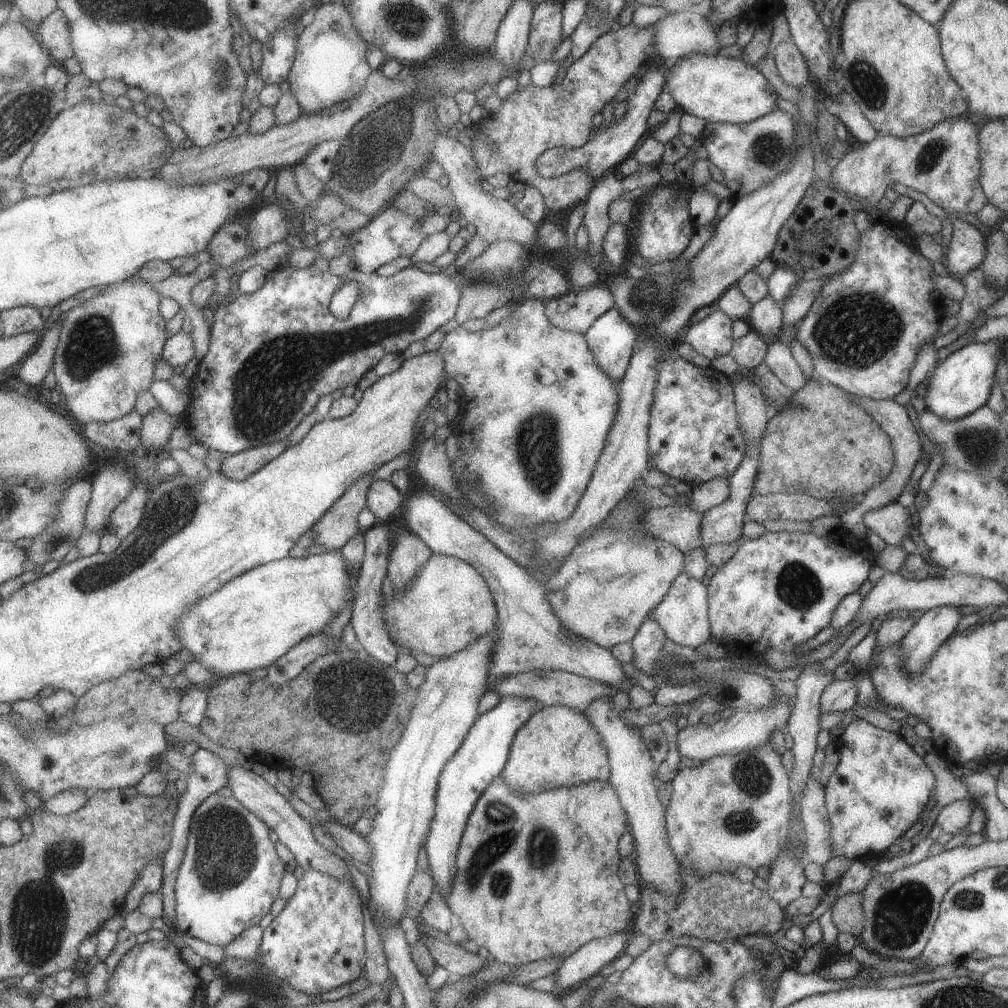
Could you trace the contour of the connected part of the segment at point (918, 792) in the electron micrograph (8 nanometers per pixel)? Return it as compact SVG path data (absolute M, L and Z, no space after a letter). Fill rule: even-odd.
M860 717L849 722L847 726L844 727L843 732L839 737L839 763L835 768L835 771L827 784L824 787L824 802L825 810L827 810L827 824L829 824L829 838L831 838L831 857L835 856L845 856L845 858L860 859L861 856L873 856L873 854L881 854L884 850L887 850L889 846L896 841L899 841L900 837L915 823L917 819L921 816L921 812L924 810L925 805L930 799L930 792L935 787L935 778L931 773L931 770L925 765L922 758L917 756L913 751L913 748L905 742L902 736L896 732L885 732L885 730L880 730L875 726L871 726L869 722L865 722Z

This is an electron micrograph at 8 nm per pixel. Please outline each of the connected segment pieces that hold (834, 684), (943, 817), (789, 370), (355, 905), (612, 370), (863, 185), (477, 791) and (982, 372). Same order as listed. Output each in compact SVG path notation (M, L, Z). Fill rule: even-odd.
M833 680L825 686L819 700L820 713L845 712L857 706L855 680Z
M972 798L967 800L957 800L947 806L943 806L938 812L932 812L935 815L935 823L941 828L942 835L949 837L949 834L955 835L960 831L965 831L969 824L969 817L974 811Z
M775 340L775 342L768 343L764 363L790 392L805 386L806 380L783 341Z
M309 869L299 879L296 892L288 900L285 908L265 928L261 948L254 959L227 955L223 945L207 944L204 952L207 954L210 964L219 968L228 982L241 980L243 986L257 986L266 978L269 982L269 977L276 977L276 979L287 981L292 988L299 992L320 995L362 977L361 974L363 974L365 962L367 962L363 900L361 900L359 890L355 888L351 878L341 880L341 878L338 879L317 869Z
M613 306L598 316L583 335L601 372L619 383L632 353L636 328Z
M969 114L953 120L941 120L933 128L908 138L893 136L875 137L869 144L861 143L861 148L845 152L831 170L831 189L842 195L850 194L865 199L871 206L876 206L883 197L886 188L892 183L899 183L907 188L924 194L933 204L949 212L976 214L986 206L987 199L979 186L979 146L977 146L977 128L969 121Z
M522 696L500 697L498 703L489 711L480 714L468 732L464 743L456 755L448 762L441 773L441 782L437 790L437 816L433 820L431 832L426 842L428 864L436 886L441 886L444 896L453 890L453 880L457 876L457 854L461 840L464 840L469 818L473 815L476 801L484 794L485 788L496 779L504 764L508 762L512 738L533 713L535 700Z
M998 340L979 344L971 342L951 353L945 360L938 361L929 372L929 380L923 392L925 411L941 420L959 420L984 406L993 386L995 364L1004 356L1004 350L1004 346Z

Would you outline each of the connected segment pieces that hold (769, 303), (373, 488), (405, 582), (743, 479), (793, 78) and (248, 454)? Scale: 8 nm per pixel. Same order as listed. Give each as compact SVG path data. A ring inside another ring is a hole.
M767 294L758 300L746 316L751 328L764 338L780 334L782 330L782 310Z
M375 480L368 490L368 508L377 521L391 518L399 508L404 508L407 496L389 480Z
M405 528L396 531L388 576L393 588L402 593L413 584L435 552L419 535Z
M749 445L745 454L736 468L736 471L730 476L730 493L729 496L718 505L711 508L710 512L702 514L699 532L702 547L714 544L725 544L741 538L742 526L747 520L745 507L746 500L751 496L754 476L757 475L760 462L759 445Z
M791 40L782 41L773 51L774 64L783 82L791 87L802 87L811 81L811 76L799 49Z
M286 439L278 443L255 447L236 455L228 455L221 461L219 471L236 481L247 480L287 450L285 448L287 448Z

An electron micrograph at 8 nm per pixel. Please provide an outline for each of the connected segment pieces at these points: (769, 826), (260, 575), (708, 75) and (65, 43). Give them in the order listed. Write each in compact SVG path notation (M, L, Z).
M769 742L760 744L757 748L740 752L736 755L717 755L703 761L701 765L695 767L683 767L677 771L673 780L669 782L672 786L671 798L667 808L664 809L665 836L671 852L675 856L678 864L681 864L685 870L693 870L698 876L707 876L711 872L729 872L733 873L741 866L747 866L755 871L759 866L768 866L773 862L773 858L779 854L781 846L785 844L789 835L789 826L793 818L793 796L789 792L789 776L782 763L782 755L779 754Z
M342 549L325 550L308 557L287 557L264 564L234 578L215 594L202 598L190 607L180 620L178 635L184 648L194 655L195 661L207 665L222 678L270 667L303 640L325 631L347 606L354 610L360 578L361 572L356 575L352 571Z
M697 53L672 61L664 72L664 88L670 92L677 108L687 114L702 118L705 122L741 124L777 109L775 104L777 94L756 67L739 59L717 54L707 56Z
M58 8L35 29L41 35L41 43L54 63L61 65L67 58L75 56L72 24L63 10Z

